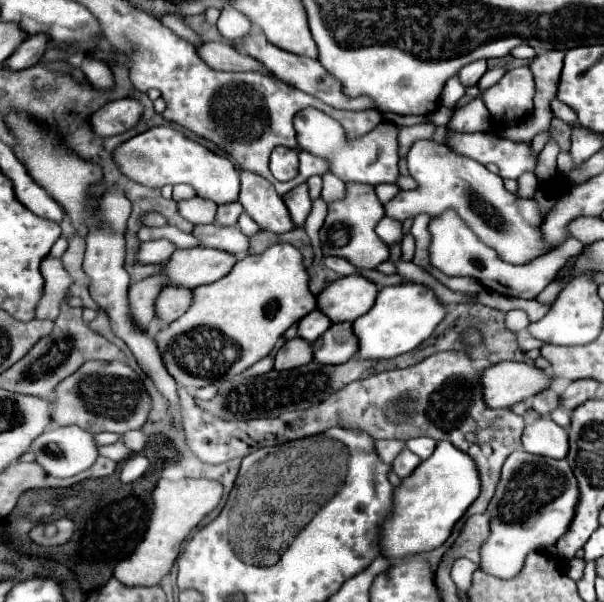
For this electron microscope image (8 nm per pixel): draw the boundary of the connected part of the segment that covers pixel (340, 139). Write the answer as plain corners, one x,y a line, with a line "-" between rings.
302,109
302,113
296,115
294,127
298,133
298,143
302,149
310,149
310,153
318,157
326,157
330,161
330,171
340,177
344,183
368,183
368,185
380,185
380,183
396,183
398,173
398,129
396,125
384,121
370,133
348,139
342,125
328,117
326,113
318,109

